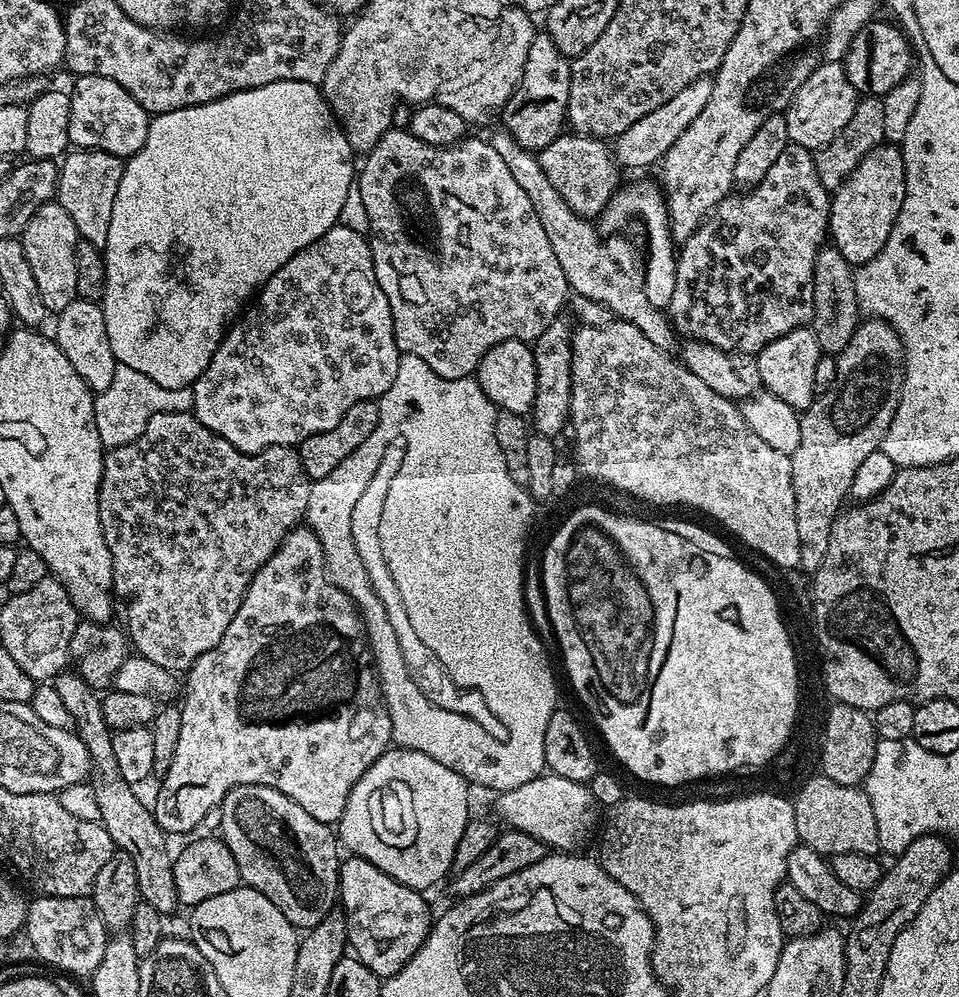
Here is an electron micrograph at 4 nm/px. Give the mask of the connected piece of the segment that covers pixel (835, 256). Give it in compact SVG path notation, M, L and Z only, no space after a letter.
M825 246L818 250L812 275L812 297L814 314L810 327L818 338L820 351L824 354L839 354L846 342L854 338L854 330L862 322L862 313L854 290L853 265L848 264L834 246Z

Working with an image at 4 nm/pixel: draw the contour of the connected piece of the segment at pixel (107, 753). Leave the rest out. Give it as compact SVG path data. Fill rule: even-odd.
M74 670L58 673L54 681L59 697L66 706L74 731L92 759L92 774L90 783L94 795L98 797L100 823L110 834L113 845L121 852L128 852L134 861L134 871L138 873L138 890L140 899L145 904L154 906L154 910L161 914L172 912L178 908L180 899L178 890L174 886L173 849L168 849L169 837L160 829L153 809L148 808L136 797L137 789L122 778L118 771L118 762L114 758L113 729L108 727L102 714L101 693L91 688L88 683Z

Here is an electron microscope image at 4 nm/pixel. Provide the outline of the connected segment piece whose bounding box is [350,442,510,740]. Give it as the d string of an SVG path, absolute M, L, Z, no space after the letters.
M397 442L386 446L386 454L382 454L382 462L378 462L378 470L366 490L358 497L354 510L350 513L350 535L354 538L354 547L362 558L362 566L366 566L366 574L370 577L370 586L374 586L374 594L386 606L386 615L390 618L390 626L394 626L394 634L398 634L398 646L402 646L402 658L406 660L406 670L410 670L410 678L414 678L414 686L426 694L428 701L434 706L442 706L442 710L450 710L454 714L462 714L470 718L484 734L495 740L507 740L510 729L500 720L498 714L486 702L479 688L458 688L450 678L450 674L434 658L434 653L414 634L414 626L410 626L410 618L406 618L406 609L402 606L402 598L398 594L398 586L394 586L394 577L390 575L390 566L386 566L386 557L382 554L382 542L378 539L378 526L382 526L382 506L386 503L386 494L390 491L390 482L394 482L394 474L402 467L404 445Z

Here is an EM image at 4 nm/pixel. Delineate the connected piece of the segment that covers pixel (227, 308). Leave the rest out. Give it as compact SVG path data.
M270 82L266 86L231 92L229 96L214 102L153 115L148 122L142 150L127 157L122 182L118 182L118 194L114 197L114 214L110 214L110 234L106 234L106 246L102 250L106 266L102 307L106 318L106 338L110 338L110 350L116 363L130 366L130 370L138 370L138 374L146 374L146 378L158 382L158 386L187 388L195 384L206 366L210 366L210 358L214 358L218 346L224 341L224 333L265 282L282 270L282 266L286 266L294 254L322 238L326 230L337 227L342 205L354 192L352 159L352 147L340 129L332 107L324 99L323 91L310 82Z

